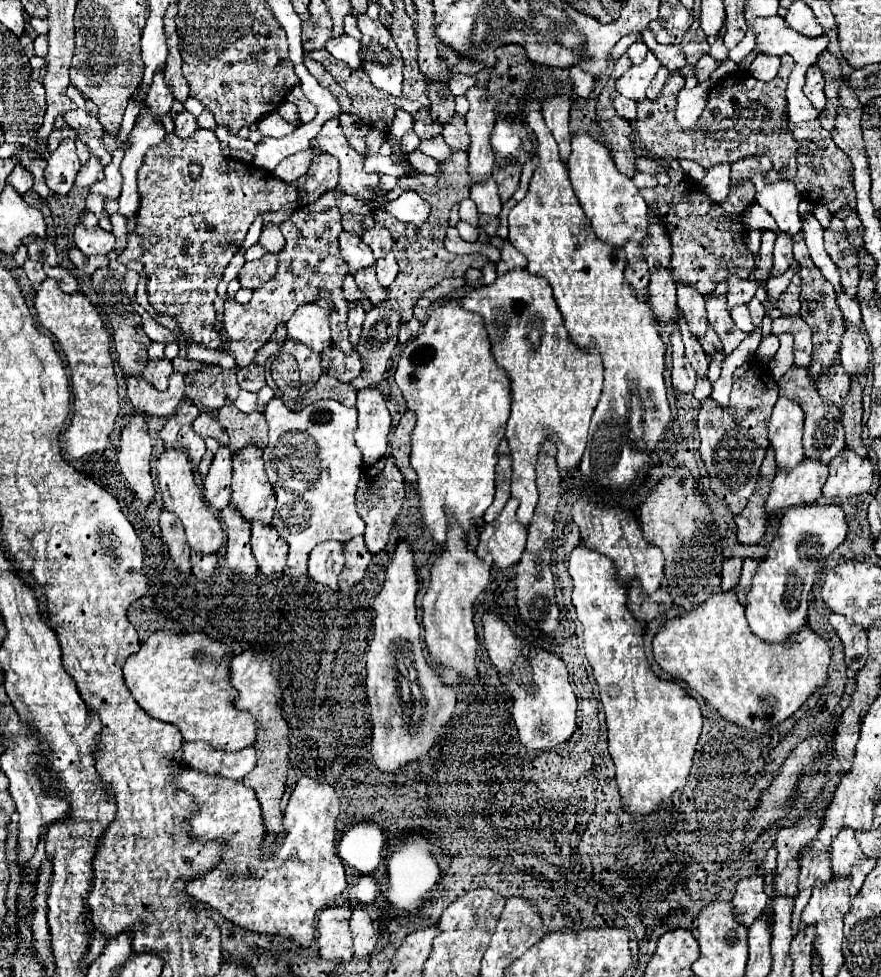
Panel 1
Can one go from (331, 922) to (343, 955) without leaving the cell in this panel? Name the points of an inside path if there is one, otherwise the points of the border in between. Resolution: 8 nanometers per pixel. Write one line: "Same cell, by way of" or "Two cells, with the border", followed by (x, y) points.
Same cell, by way of (333, 940)

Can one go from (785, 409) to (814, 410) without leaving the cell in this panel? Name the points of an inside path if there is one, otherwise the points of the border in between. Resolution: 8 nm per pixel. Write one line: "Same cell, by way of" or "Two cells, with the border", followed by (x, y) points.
Two cells, with the border (780, 397), (787, 397), (789, 400), (793, 400), (804, 412), (804, 430), (802, 435), (804, 457)

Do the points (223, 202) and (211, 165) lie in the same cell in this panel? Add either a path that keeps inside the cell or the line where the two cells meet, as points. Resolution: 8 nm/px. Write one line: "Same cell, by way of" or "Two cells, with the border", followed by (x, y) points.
Same cell, by way of (212, 183)

